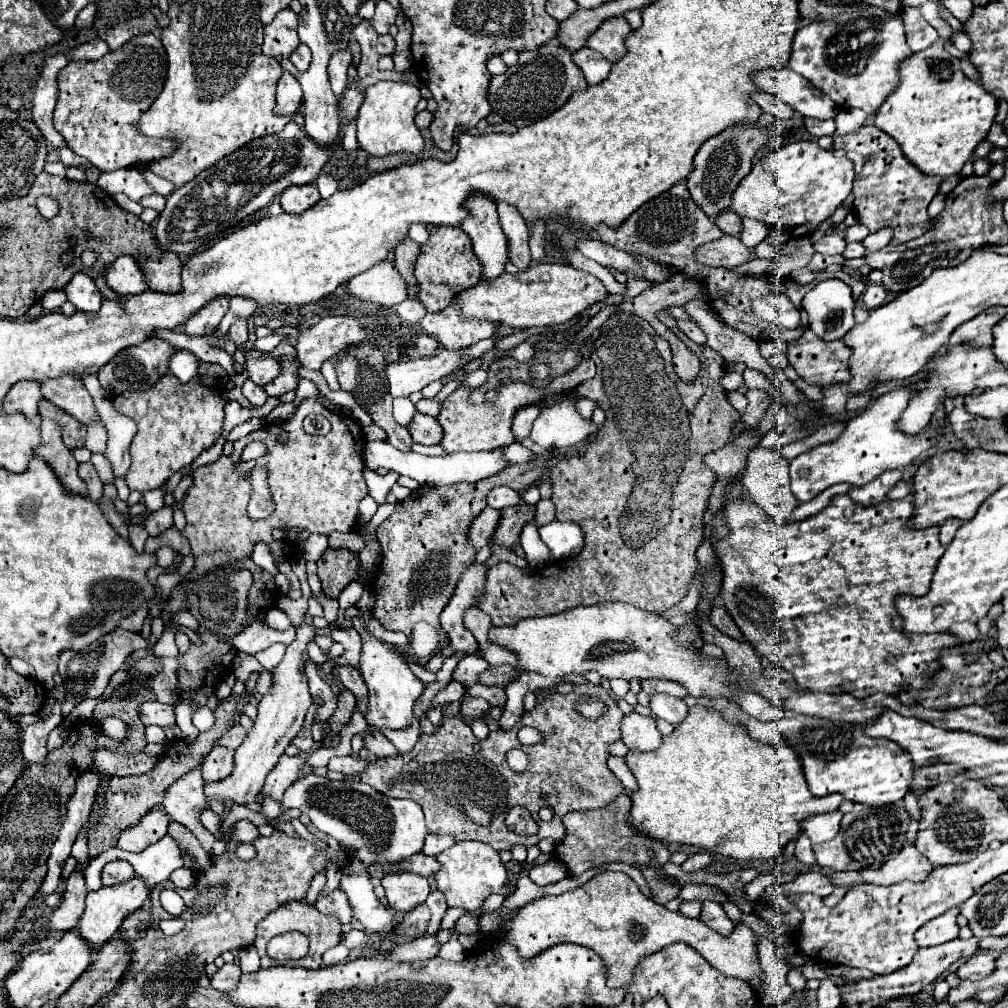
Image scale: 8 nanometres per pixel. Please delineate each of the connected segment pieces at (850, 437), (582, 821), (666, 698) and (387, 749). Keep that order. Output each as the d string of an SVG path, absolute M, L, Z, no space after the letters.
M893 390L881 398L877 398L871 406L861 410L853 420L847 422L845 430L827 444L819 444L811 448L809 452L797 456L791 460L791 492L799 502L813 500L819 492L833 484L851 484L851 486L865 486L871 480L875 480L879 474L893 470L893 468L905 468L911 464L917 456L927 452L937 444L937 434L941 426L931 424L925 432L907 436L897 428L897 420L901 412L907 408L909 398L913 396L913 390Z
M621 794L613 800L613 804L605 808L565 814L563 826L567 828L567 836L557 844L553 856L563 864L567 864L571 876L579 876L589 868L603 866L609 862L625 862L631 866L653 864L657 868L663 868L669 862L671 852L663 842L653 842L653 838L637 834L629 824L629 810L631 810L631 800L629 796Z
M653 694L649 708L657 718L663 718L677 726L687 716L687 704L681 698L673 698L669 694Z
M365 730L363 748L367 748L369 754L375 758L389 758L389 756L397 754L397 748L383 736L381 730Z

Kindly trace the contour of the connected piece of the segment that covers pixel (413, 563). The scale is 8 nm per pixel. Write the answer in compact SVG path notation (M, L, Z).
M537 456L535 462L529 464L511 464L507 466L501 474L475 482L475 484L451 484L451 486L421 486L415 494L411 494L409 498L405 498L403 502L395 504L395 512L381 522L381 526L377 528L377 540L381 544L381 572L375 574L373 578L373 592L375 592L375 604L373 604L373 616L387 628L393 632L403 632L409 638L407 646L393 646L397 652L401 652L405 658L429 658L433 654L439 652L441 648L441 624L439 624L439 614L441 608L445 606L445 602L449 602L449 598L453 596L453 590L457 588L457 582L461 580L461 574L475 562L475 550L473 546L469 546L469 538L467 538L467 530L469 530L469 522L473 522L473 518L477 514L481 514L481 510L487 506L487 492L495 486L509 486L513 490L527 490L531 484L535 484L537 480L541 480L549 470L549 462L547 458Z

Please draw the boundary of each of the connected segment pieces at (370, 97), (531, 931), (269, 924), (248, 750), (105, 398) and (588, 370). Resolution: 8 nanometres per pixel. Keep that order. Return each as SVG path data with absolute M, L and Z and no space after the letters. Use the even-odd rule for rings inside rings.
M377 82L367 88L365 102L361 104L357 118L357 144L369 156L381 158L395 152L411 152L419 154L425 146L419 128L413 118L417 114L417 102L421 100L419 88L407 82Z
M603 872L571 892L531 900L499 928L499 938L513 944L525 960L563 942L591 948L607 966L609 988L629 986L641 958L659 952L673 942L685 942L699 950L699 954L725 976L741 978L757 992L763 992L765 988L765 974L757 962L755 934L749 926L737 924L735 932L725 938L707 928L699 918L687 918L681 912L671 912L665 906L655 904L643 896L639 886L623 872Z
M301 900L301 902L287 902L285 906L279 906L275 912L271 912L267 918L263 918L263 920L257 924L257 938L255 938L253 946L257 948L257 952L259 952L259 956L261 956L261 966L263 966L263 968L277 966L277 964L287 964L287 966L303 966L303 968L313 968L313 970L315 970L315 968L321 966L321 956L323 956L323 952L339 944L339 940L341 940L339 930L341 930L341 924L339 924L333 916L321 914L315 906L309 906L309 904L305 904L303 900ZM293 930L295 930L295 932L301 932L301 934L305 934L305 936L309 938L309 952L307 952L307 956L305 956L303 960L289 960L289 962L277 962L277 960L273 960L273 958L269 958L267 952L265 952L267 942L269 942L273 936L277 936L277 934L293 932Z
M303 624L297 628L297 638L287 646L285 658L281 664L273 670L273 686L267 696L261 698L257 708L257 718L253 724L253 730L247 734L243 744L235 750L235 768L233 774L219 782L205 784L205 796L209 800L225 804L225 800L231 800L233 804L253 804L257 800L257 794L263 788L265 776L273 770L277 760L285 754L285 748L291 744L291 740L297 736L297 732L303 726L307 708L311 706L311 694L307 686L305 676L305 664L309 662L307 656L307 644L315 640L315 628L309 624Z
M97 374L83 378L83 384L89 390L89 394L93 396L97 412L105 424L107 446L104 454L112 464L114 476L124 478L125 472L129 470L129 464L131 464L129 446L131 446L133 436L137 433L137 424L133 422L133 418L123 416L113 406L113 396L101 388Z
M583 358L579 366L575 366L571 372L553 378L545 388L535 388L527 382L505 382L493 390L487 392L487 398L481 406L469 402L469 386L461 386L457 388L445 402L441 408L441 414L437 416L441 428L443 428L443 440L441 446L445 452L479 452L479 450L495 450L495 448L505 448L509 444L515 442L513 432L511 432L511 424L513 424L513 414L519 408L531 406L531 404L539 404L541 400L545 400L547 396L555 396L555 394L569 394L571 390L575 390L581 382L593 378L595 374L595 362L591 358Z

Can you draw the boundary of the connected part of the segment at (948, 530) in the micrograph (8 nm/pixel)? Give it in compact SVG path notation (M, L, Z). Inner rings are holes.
M949 518L949 520L941 526L939 538L941 538L941 544L943 544L943 546L949 546L949 542L955 538L955 532L959 530L959 526L961 526L961 522L959 522L957 518Z

